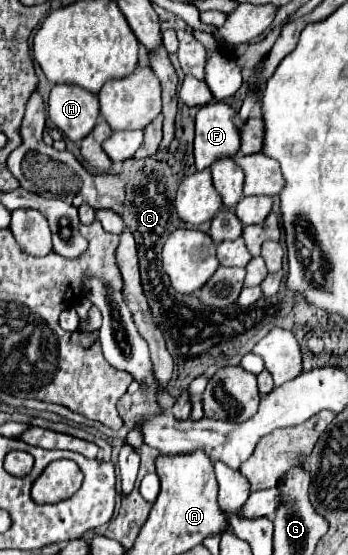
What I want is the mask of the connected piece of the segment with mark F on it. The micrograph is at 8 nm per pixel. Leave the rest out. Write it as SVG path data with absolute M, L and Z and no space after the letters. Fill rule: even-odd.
M209 103L199 109L195 121L195 167L203 171L211 163L239 153L239 127L231 121L233 109L225 103Z

